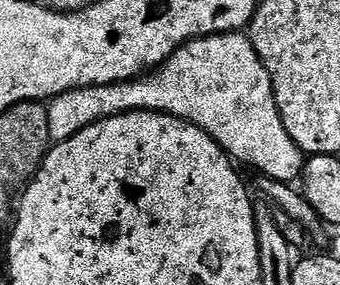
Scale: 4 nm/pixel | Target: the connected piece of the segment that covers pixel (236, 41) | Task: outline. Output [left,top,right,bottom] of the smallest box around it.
[48,32,306,183]

